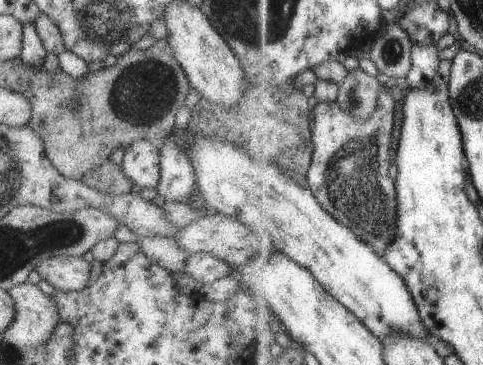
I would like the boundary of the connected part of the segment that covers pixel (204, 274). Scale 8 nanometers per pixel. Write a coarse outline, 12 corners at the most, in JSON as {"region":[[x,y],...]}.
{"region":[[206,252],[188,256],[184,272],[206,284],[235,271]]}

